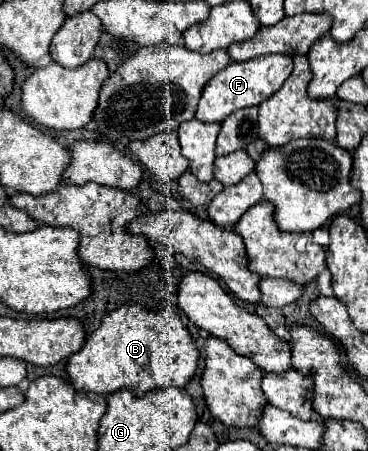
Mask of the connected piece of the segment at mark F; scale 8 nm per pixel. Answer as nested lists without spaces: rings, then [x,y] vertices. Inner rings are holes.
[[[277,53],[243,63],[231,63],[225,69],[221,69],[213,79],[209,79],[209,83],[203,87],[195,117],[201,121],[221,123],[229,113],[237,109],[259,105],[261,101],[265,101],[267,97],[271,97],[275,91],[281,89],[283,81],[291,75],[291,71],[293,71],[291,55],[277,55]]]

